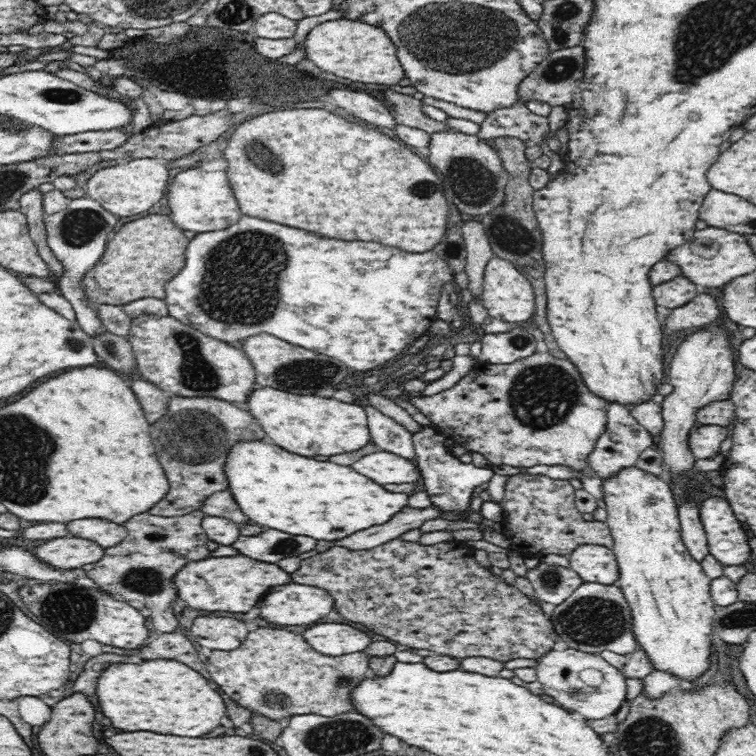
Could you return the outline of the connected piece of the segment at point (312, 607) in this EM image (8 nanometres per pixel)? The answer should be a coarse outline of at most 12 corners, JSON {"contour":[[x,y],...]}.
{"contour":[[274,586],[256,607],[276,628],[311,626],[333,611],[326,590]]}

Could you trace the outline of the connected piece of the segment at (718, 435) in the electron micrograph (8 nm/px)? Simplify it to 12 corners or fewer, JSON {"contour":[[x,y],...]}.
{"contour":[[698,425],[689,447],[696,459],[710,459],[730,427]]}

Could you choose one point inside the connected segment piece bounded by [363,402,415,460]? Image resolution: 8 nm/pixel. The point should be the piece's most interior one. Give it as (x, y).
(387, 435)

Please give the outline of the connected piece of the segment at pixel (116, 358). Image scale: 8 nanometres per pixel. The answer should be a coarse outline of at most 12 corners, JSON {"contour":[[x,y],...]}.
{"contour":[[106,331],[94,339],[98,358],[114,370],[136,368],[130,341]]}

